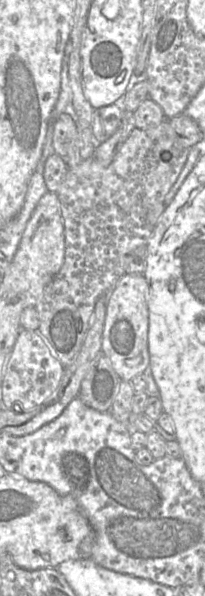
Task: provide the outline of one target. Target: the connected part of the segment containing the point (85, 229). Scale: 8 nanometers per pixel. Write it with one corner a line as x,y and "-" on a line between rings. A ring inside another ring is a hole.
165,119
151,128
135,127
108,166
92,159
77,167
68,168
56,192
64,223
64,263
35,307
40,320
38,332
64,367
71,365
81,350
91,326
96,302
108,294
126,274
126,257
136,248
147,246
165,209
165,197
183,169
189,149
180,143
169,119

